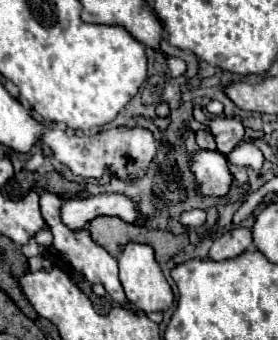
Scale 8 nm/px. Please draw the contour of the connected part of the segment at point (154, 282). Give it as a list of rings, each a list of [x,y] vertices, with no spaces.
[[[128,243],[124,247],[124,251],[118,257],[118,269],[120,269],[120,281],[126,293],[126,299],[136,305],[140,311],[150,313],[150,311],[164,311],[174,303],[174,295],[172,289],[168,285],[168,281],[164,279],[160,265],[154,259],[154,249],[150,245],[144,243]]]

